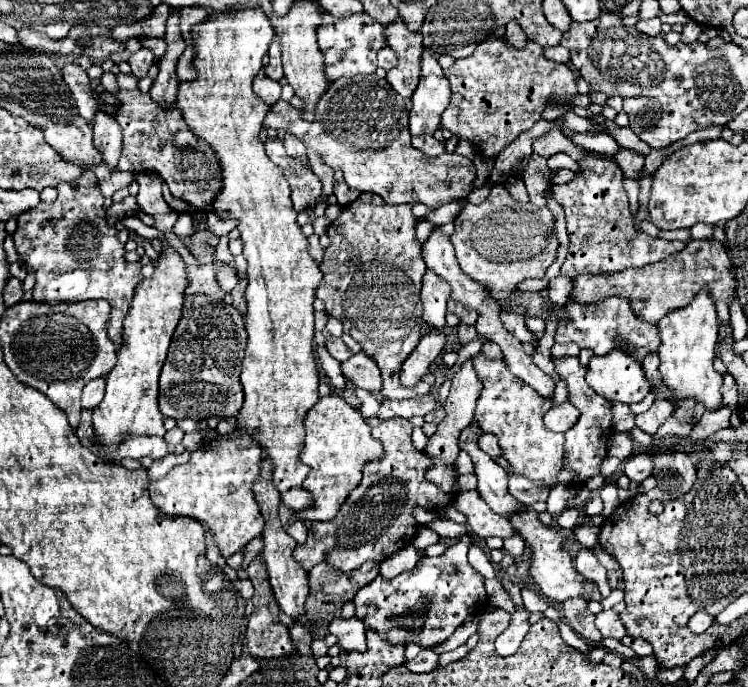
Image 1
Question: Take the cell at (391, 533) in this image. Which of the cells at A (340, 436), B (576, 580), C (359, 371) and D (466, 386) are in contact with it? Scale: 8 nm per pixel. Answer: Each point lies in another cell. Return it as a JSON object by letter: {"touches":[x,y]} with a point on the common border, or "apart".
{"A":{"touches":[361,477]},"B":"apart","C":"apart","D":{"touches":[430,480]}}

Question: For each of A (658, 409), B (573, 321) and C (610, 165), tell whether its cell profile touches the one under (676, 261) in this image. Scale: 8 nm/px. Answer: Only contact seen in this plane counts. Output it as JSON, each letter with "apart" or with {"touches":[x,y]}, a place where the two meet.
{"A":"apart","B":{"touches":[617,296]},"C":{"touches":[631,267]}}

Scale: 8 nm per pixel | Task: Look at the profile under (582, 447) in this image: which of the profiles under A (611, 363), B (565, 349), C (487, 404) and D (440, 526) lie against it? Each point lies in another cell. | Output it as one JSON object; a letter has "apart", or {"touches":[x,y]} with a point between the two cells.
{"A":{"touches":[593,389]},"B":{"touches":[563,356]},"C":{"touches":[563,450]},"D":"apart"}

